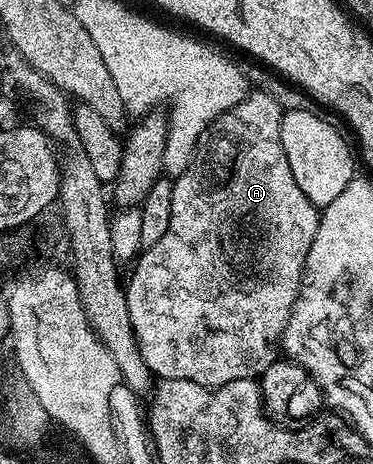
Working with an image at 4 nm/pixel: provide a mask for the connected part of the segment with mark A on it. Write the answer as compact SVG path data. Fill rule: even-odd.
M251 90L232 109L205 124L203 131L206 132L199 137L198 143L196 139L192 158L177 172L178 179L173 180L172 215L168 217L168 229L164 232L164 237L156 241L156 245L145 248L137 256L133 264L134 272L131 273L130 279L128 275L124 283L128 317L132 321L140 357L144 357L144 365L148 365L151 376L158 379L196 381L196 385L213 389L228 385L237 379L257 380L264 373L264 369L268 369L268 365L274 363L274 347L276 351L276 344L281 340L290 310L298 296L298 287L302 283L302 267L306 264L308 249L316 237L320 218L319 208L315 207L312 201L308 201L308 197L304 197L300 185L296 185L292 177L292 169L288 169L288 157L284 157L284 145L280 137L283 114L284 107L281 107L268 92Z

